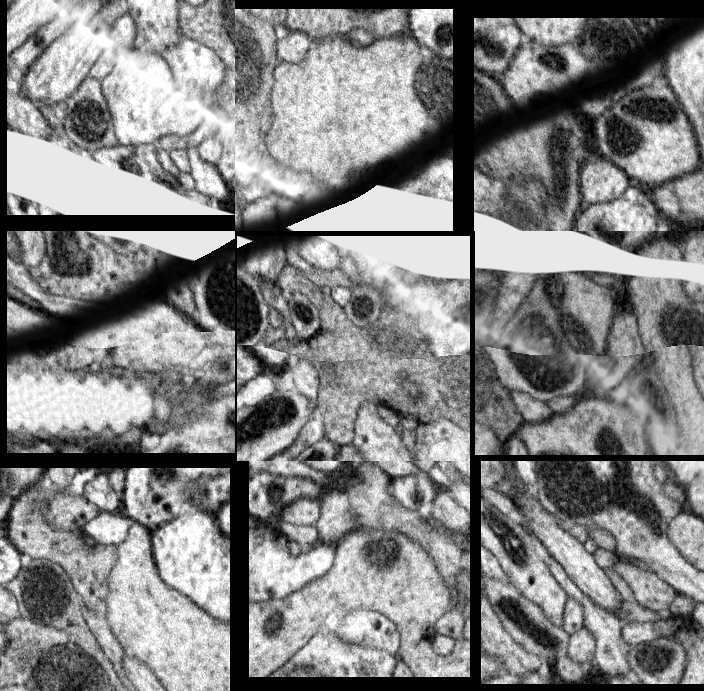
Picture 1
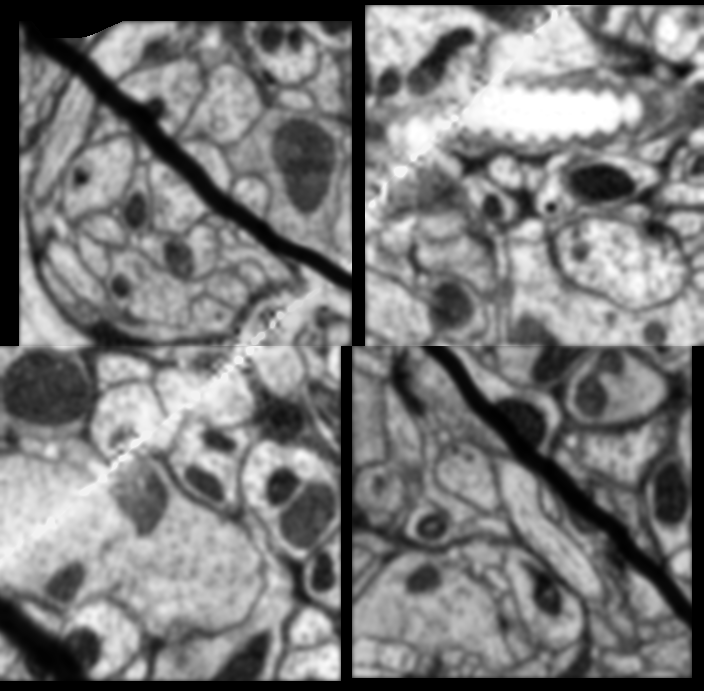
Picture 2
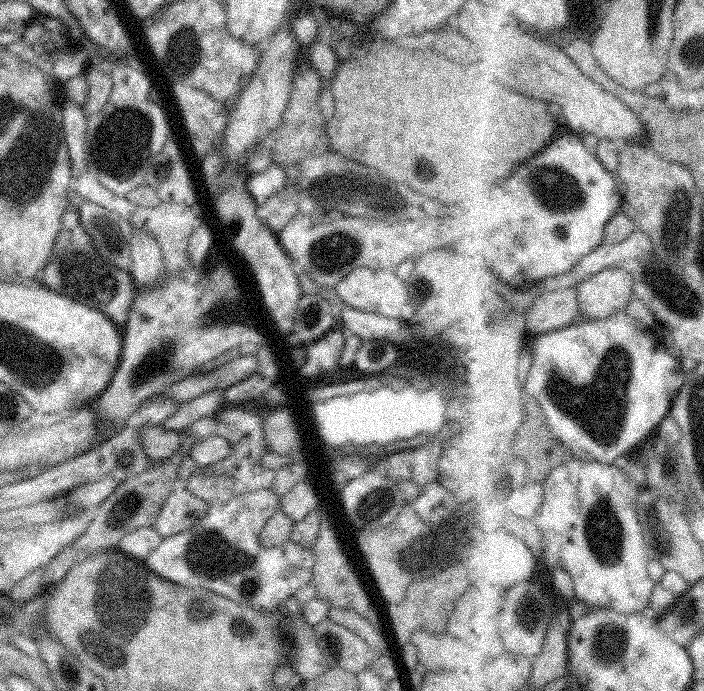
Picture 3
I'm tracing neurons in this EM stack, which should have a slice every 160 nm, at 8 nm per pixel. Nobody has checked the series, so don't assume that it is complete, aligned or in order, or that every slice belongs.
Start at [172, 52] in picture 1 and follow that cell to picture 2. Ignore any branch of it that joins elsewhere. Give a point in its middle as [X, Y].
[249, 201]

